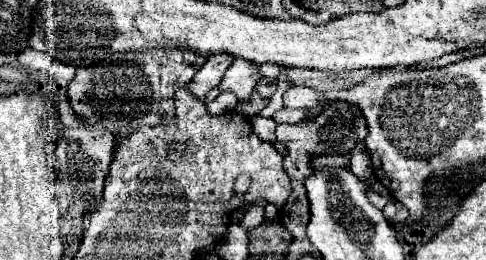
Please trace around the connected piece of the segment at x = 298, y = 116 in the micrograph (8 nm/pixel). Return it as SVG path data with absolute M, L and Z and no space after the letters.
M283 108L277 111L273 118L278 122L278 124L282 123L289 123L295 124L296 122L300 122L306 117L308 114L308 110L304 109L290 109L290 108Z

